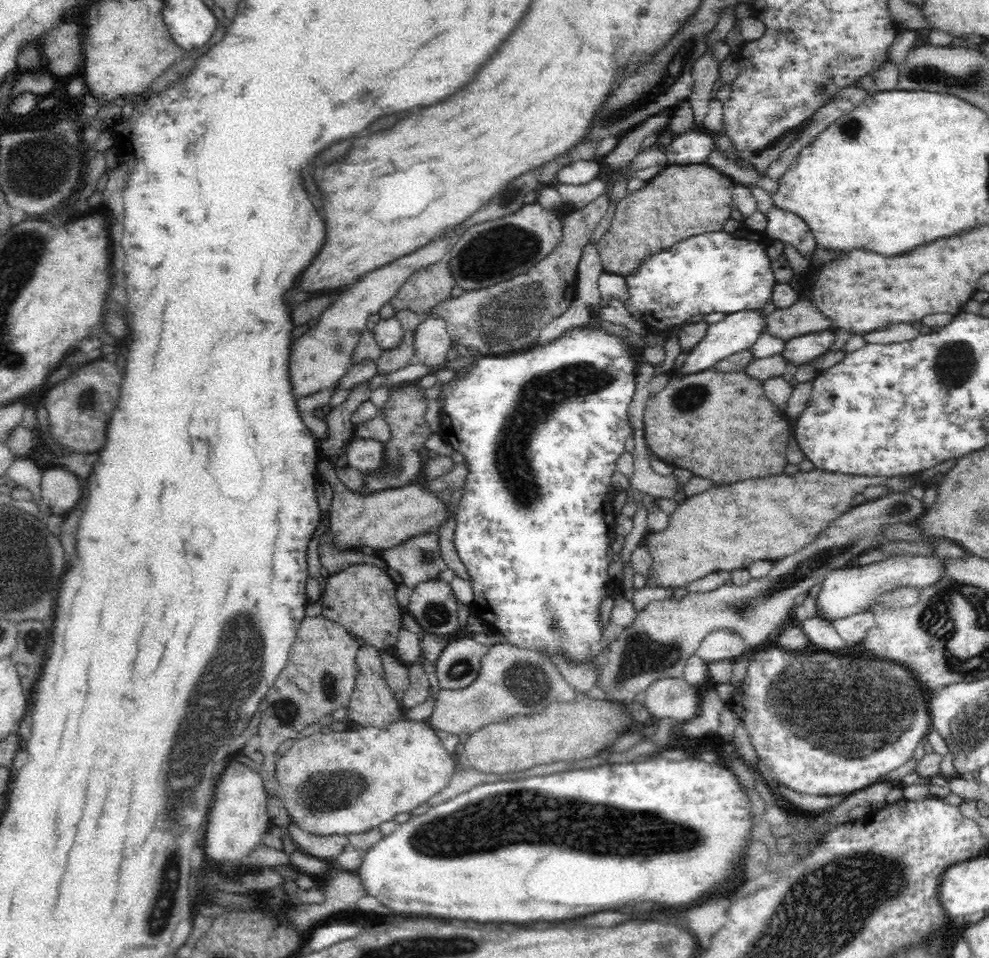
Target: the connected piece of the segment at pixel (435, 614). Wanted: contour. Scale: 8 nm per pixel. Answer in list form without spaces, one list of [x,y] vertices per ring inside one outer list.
[[[423,582],[415,586],[407,610],[425,634],[454,634],[460,626],[456,598],[446,582]]]

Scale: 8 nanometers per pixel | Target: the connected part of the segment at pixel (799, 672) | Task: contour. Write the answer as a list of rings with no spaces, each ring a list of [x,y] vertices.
[[[768,646],[760,652],[756,652],[754,656],[750,655],[748,676],[746,676],[744,684],[736,690],[736,694],[730,702],[730,709],[744,722],[743,726],[750,735],[751,743],[754,745],[757,755],[770,768],[770,772],[776,777],[776,780],[786,784],[788,789],[810,796],[842,794],[848,796],[868,788],[868,786],[876,783],[880,776],[884,776],[884,774],[888,774],[888,772],[892,772],[892,770],[896,770],[908,762],[908,758],[912,756],[918,743],[924,739],[931,724],[930,706],[929,712],[926,712],[926,694],[918,688],[918,681],[915,679],[914,673],[910,672],[908,668],[904,670],[904,666],[901,664],[872,660],[872,658],[866,660],[866,658],[838,656],[838,654],[830,654],[826,651],[816,652],[816,654],[792,654],[792,652],[784,652],[784,649],[776,648],[776,646]]]

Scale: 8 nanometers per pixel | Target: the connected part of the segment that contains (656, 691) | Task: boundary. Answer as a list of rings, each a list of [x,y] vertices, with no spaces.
[[[683,676],[657,680],[645,690],[643,707],[656,720],[670,718],[677,725],[686,723],[697,716],[697,688],[691,687]]]

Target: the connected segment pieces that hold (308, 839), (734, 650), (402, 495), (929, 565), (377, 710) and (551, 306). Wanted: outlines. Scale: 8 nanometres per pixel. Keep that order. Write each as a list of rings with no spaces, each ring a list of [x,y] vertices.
[[[296,823],[287,824],[287,837],[296,844],[298,850],[307,856],[332,860],[342,853],[342,846],[348,843],[346,835],[318,836],[304,832]]]
[[[722,628],[704,636],[696,654],[707,663],[726,659],[734,660],[741,656],[747,647],[740,635]]]
[[[328,461],[317,462],[317,470],[333,496],[328,512],[331,536],[334,544],[344,549],[361,551],[367,546],[379,553],[430,530],[432,526],[440,526],[448,518],[444,504],[422,486],[406,486],[364,495],[346,489]]]
[[[902,556],[882,559],[867,565],[848,566],[846,569],[830,570],[821,583],[822,590],[815,599],[815,616],[833,623],[839,618],[868,611],[873,602],[882,594],[897,586],[921,587],[934,584],[942,576],[942,559],[931,556]]]
[[[365,644],[357,650],[357,677],[355,687],[350,699],[348,711],[348,723],[356,727],[375,726],[384,729],[400,718],[400,701],[396,700],[394,693],[388,690],[381,675],[381,661],[379,651],[372,645]]]
[[[608,194],[596,197],[582,210],[572,211],[560,220],[562,238],[528,272],[490,288],[448,298],[430,312],[446,322],[453,343],[472,349],[478,356],[502,357],[510,352],[527,351],[537,343],[540,332],[570,307],[576,294],[576,266],[582,248],[609,209]]]

